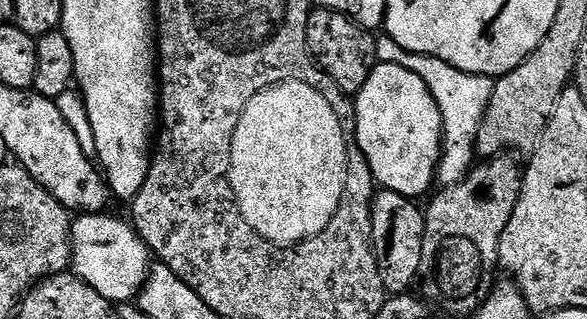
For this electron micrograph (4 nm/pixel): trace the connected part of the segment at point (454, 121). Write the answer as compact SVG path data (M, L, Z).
M388 37L377 39L377 62L403 65L403 69L411 69L411 73L419 73L419 77L423 77L427 89L431 89L431 97L435 97L435 105L439 105L439 113L441 114L442 157L441 160L437 162L436 182L438 184L441 183L440 186L442 188L454 187L456 183L462 183L462 181L469 176L469 172L472 171L475 166L477 134L479 133L479 125L485 116L487 105L491 101L494 80L487 75L476 75L475 73L460 71L451 65L447 65L447 61L436 59L430 55L416 55L410 51L405 51L403 45L399 45L394 39Z

